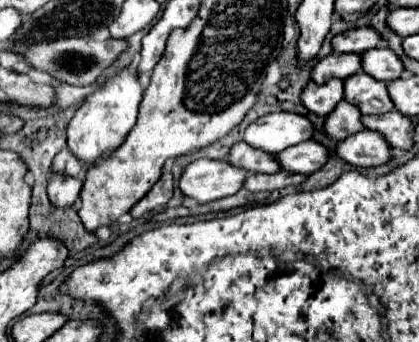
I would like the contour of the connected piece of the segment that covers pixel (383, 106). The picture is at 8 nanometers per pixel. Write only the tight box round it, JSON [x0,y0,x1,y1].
[343,71,393,115]

